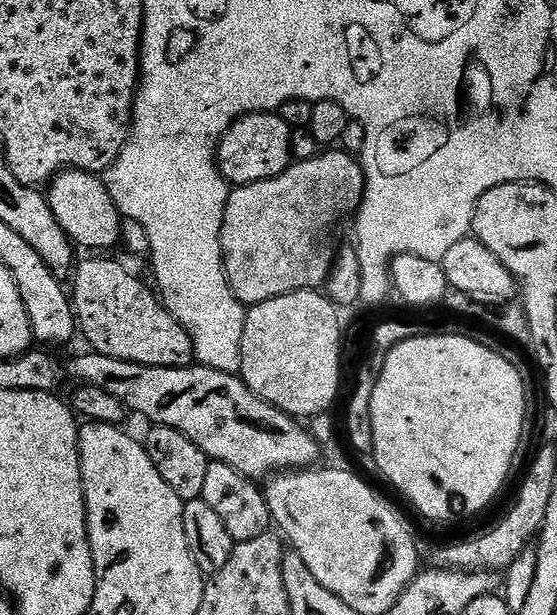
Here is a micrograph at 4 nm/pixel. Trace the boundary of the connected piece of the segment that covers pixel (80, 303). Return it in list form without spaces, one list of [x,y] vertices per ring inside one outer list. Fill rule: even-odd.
[[[94,254],[91,260],[82,260],[77,261],[78,269],[74,272],[74,292],[72,288],[72,303],[74,306],[74,314],[76,317],[77,327],[80,329],[81,335],[82,332],[86,335],[86,340],[90,343],[89,347],[93,351],[99,352],[101,356],[107,356],[108,358],[116,358],[117,360],[123,360],[124,362],[132,362],[133,364],[143,364],[149,368],[188,368],[195,363],[194,359],[194,343],[192,338],[188,335],[187,332],[182,329],[180,322],[176,322],[176,318],[171,312],[162,305],[161,299],[156,295],[155,289],[153,287],[145,288],[128,269],[125,268],[122,264],[117,264],[114,260],[105,260],[105,255]]]

